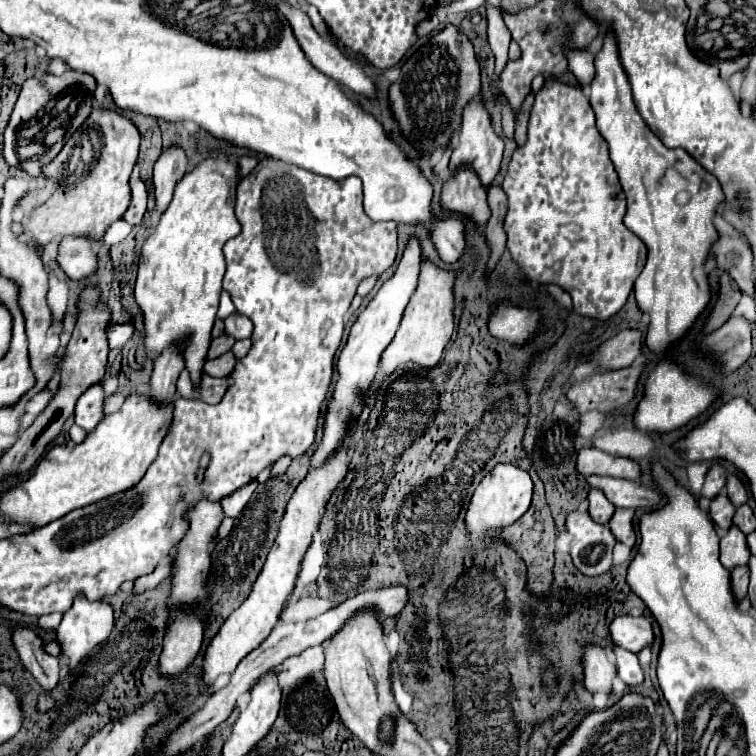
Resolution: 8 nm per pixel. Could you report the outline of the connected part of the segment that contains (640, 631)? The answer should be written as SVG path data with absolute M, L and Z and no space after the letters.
M620 615L610 623L610 637L616 645L638 653L642 647L650 645L654 639L652 623L646 617Z

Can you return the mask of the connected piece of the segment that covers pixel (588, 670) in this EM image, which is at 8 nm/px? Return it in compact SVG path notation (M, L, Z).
M596 643L584 645L582 669L584 669L584 683L590 693L596 693L596 691L610 693L612 677L616 675L616 667L610 661L606 649L602 649Z

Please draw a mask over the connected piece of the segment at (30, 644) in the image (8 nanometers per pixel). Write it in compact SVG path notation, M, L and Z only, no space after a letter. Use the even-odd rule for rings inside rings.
M16 629L14 645L26 671L34 675L34 679L46 693L50 693L58 685L58 673L60 673L58 657L46 655L42 651L42 641L40 637L36 637L32 629Z

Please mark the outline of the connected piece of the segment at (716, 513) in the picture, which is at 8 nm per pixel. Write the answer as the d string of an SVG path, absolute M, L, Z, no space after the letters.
M724 493L716 495L712 499L712 503L710 503L710 517L712 517L714 525L720 527L720 529L724 529L724 531L732 525L734 511L736 511L736 507L732 505L732 501Z

